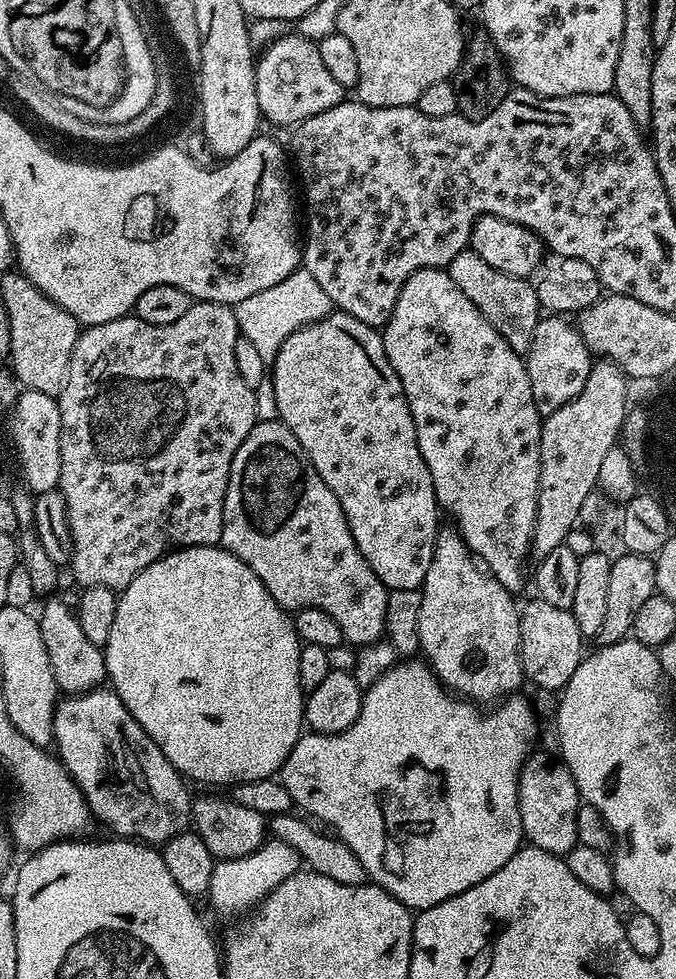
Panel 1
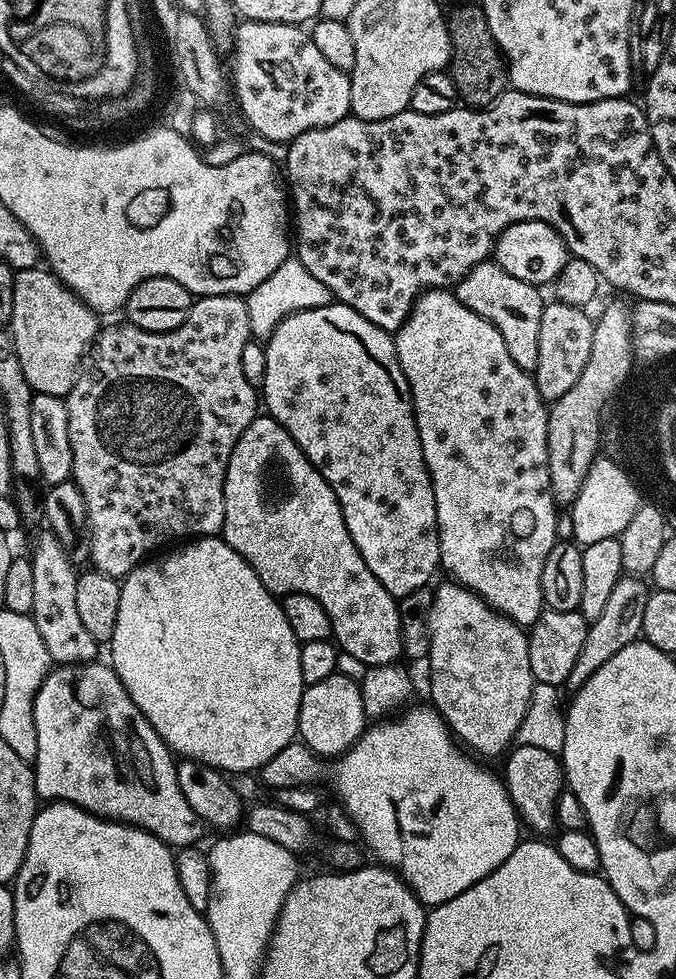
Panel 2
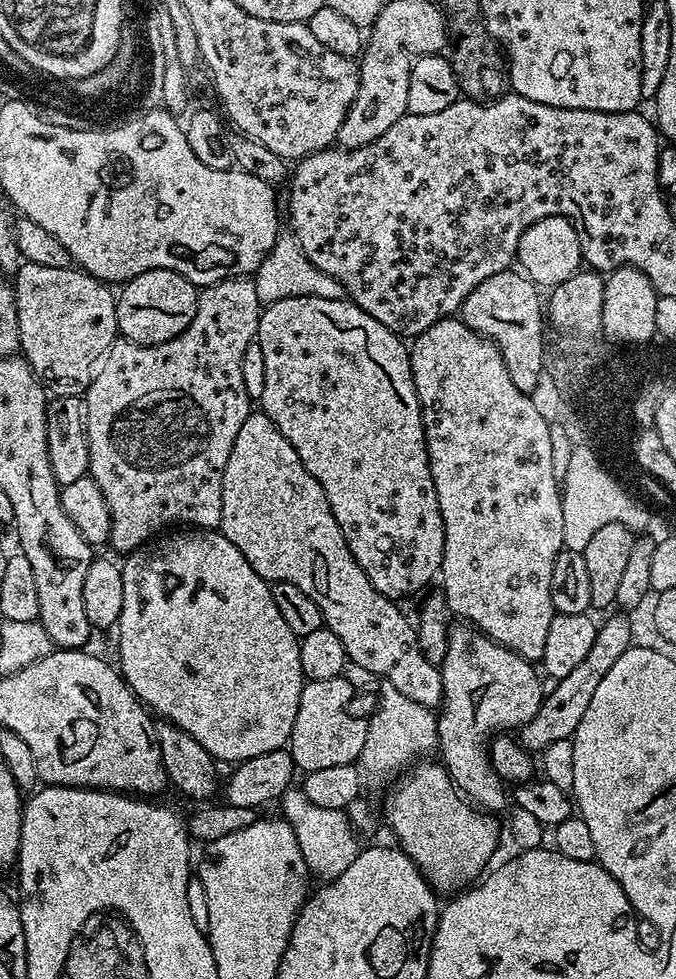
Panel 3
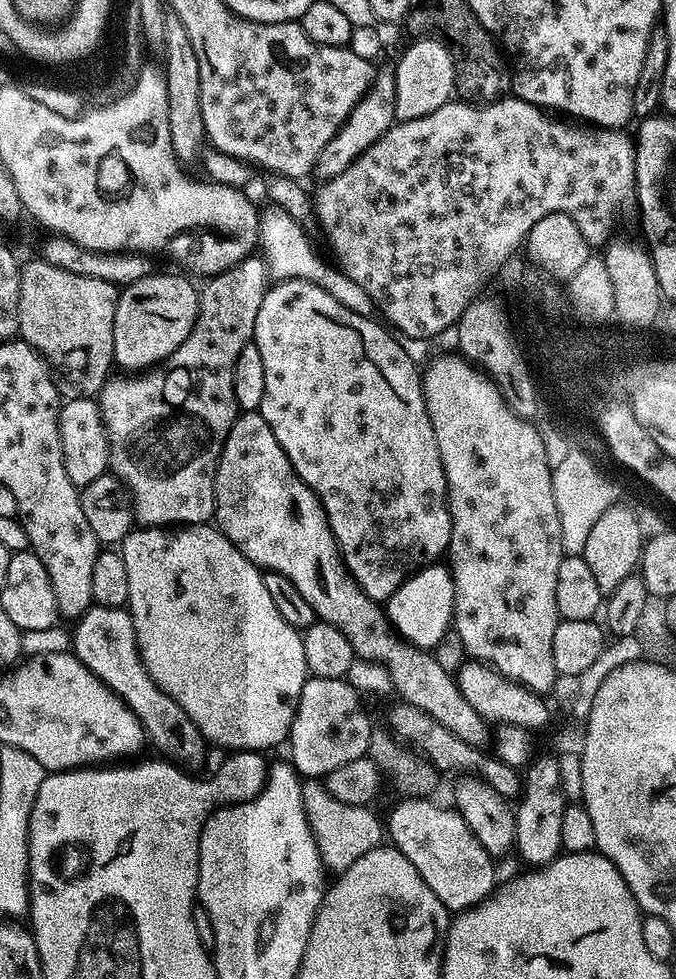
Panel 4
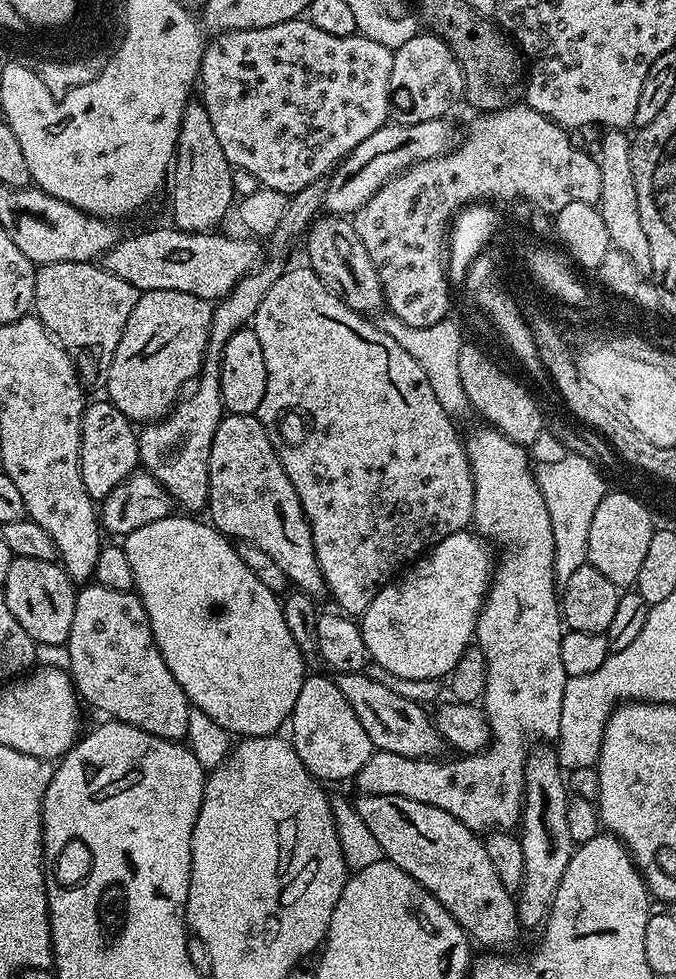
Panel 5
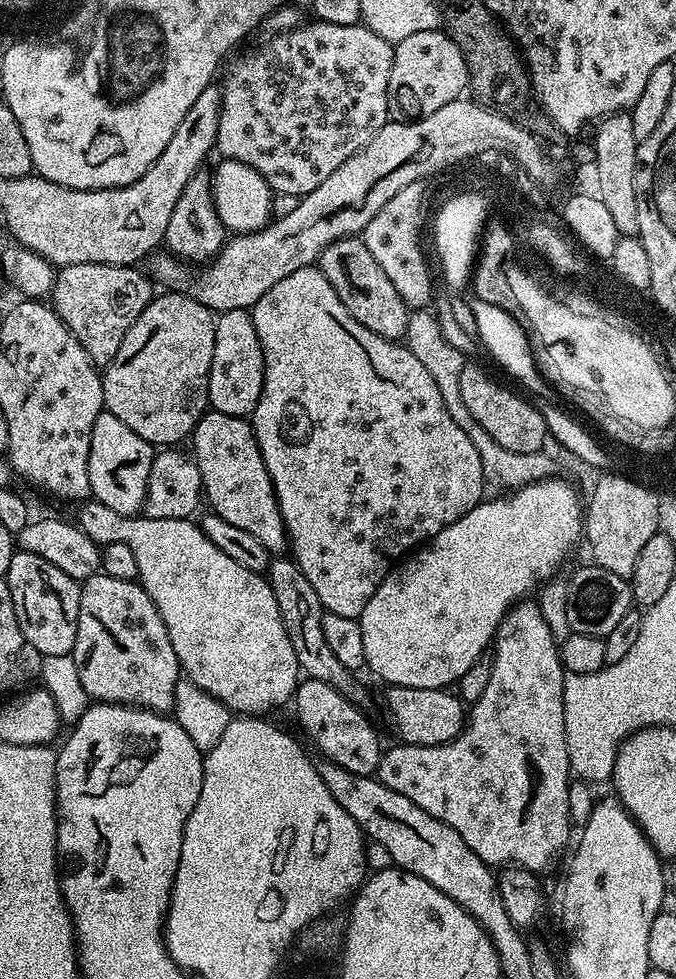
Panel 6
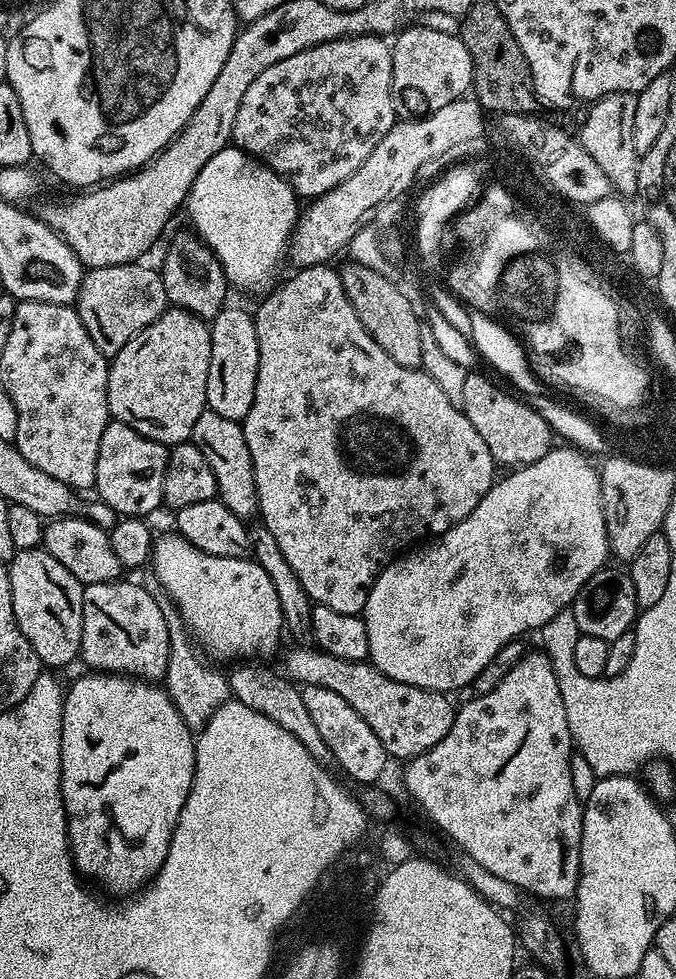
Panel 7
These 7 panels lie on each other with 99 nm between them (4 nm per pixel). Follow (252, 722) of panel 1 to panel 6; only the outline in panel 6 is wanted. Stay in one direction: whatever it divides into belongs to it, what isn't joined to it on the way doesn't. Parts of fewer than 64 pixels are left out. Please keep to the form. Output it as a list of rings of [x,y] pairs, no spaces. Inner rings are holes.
[[[89,499],[79,505],[80,513],[74,516],[75,523],[90,537],[99,537],[99,532],[109,541],[125,543],[137,562],[138,582],[150,594],[162,622],[166,622],[166,634],[170,634],[170,646],[178,654],[181,673],[200,687],[206,694],[218,699],[236,714],[268,714],[271,708],[280,708],[296,695],[296,685],[302,679],[298,658],[294,658],[294,646],[282,626],[278,614],[278,598],[270,590],[267,579],[254,570],[246,570],[234,558],[222,554],[210,538],[191,519],[150,518],[143,514],[123,516],[102,502]]]

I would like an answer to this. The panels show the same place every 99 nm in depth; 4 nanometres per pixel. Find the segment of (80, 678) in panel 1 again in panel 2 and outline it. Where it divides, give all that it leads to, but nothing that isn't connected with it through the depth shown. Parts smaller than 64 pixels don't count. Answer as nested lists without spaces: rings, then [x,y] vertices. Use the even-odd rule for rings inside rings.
[[[47,530],[41,532],[30,551],[34,566],[34,606],[30,613],[32,621],[38,626],[38,634],[42,634],[42,642],[46,642],[46,650],[50,650],[50,658],[57,665],[91,664],[97,659],[98,643],[90,636],[78,615],[75,593],[77,565],[73,564],[71,556],[55,534]]]

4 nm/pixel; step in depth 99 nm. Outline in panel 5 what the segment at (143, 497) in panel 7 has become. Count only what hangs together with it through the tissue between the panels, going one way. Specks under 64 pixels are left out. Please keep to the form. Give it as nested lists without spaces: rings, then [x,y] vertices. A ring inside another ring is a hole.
[[[101,398],[85,403],[80,434],[80,469],[82,482],[92,495],[93,501],[104,499],[114,486],[118,486],[140,464],[140,441],[133,421],[124,417],[122,410],[112,405],[111,400]]]

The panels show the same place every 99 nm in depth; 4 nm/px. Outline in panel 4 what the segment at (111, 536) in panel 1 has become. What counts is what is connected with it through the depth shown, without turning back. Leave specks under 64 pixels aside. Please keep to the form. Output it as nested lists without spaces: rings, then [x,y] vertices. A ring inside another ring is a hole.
[[[253,254],[247,256],[242,262],[238,262],[234,267],[211,277],[205,284],[208,285],[205,288],[201,287],[199,289],[200,309],[198,310],[198,318],[194,322],[186,342],[182,342],[182,346],[178,346],[178,350],[174,350],[174,354],[163,361],[162,367],[159,370],[143,375],[146,376],[144,378],[136,378],[133,381],[110,378],[104,383],[104,387],[98,393],[100,412],[103,413],[105,424],[108,427],[111,471],[119,480],[127,485],[132,493],[136,506],[136,520],[144,526],[207,524],[216,515],[216,464],[220,461],[222,446],[226,442],[226,434],[230,434],[230,426],[234,426],[238,415],[236,399],[234,398],[234,366],[238,362],[238,354],[242,354],[242,350],[247,344],[253,343],[254,318],[258,318],[258,310],[262,306],[262,298],[270,287],[268,263],[263,255]]]

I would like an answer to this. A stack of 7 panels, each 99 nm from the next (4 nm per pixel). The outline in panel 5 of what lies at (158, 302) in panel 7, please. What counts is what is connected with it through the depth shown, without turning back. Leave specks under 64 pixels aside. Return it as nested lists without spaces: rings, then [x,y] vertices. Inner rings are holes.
[[[67,260],[41,264],[36,269],[36,302],[34,314],[47,332],[56,337],[76,368],[85,389],[103,389],[108,382],[114,350],[126,330],[126,318],[138,302],[140,293],[130,282],[122,282],[99,263]]]

